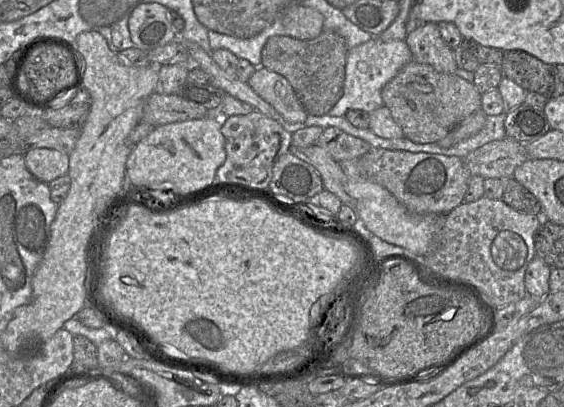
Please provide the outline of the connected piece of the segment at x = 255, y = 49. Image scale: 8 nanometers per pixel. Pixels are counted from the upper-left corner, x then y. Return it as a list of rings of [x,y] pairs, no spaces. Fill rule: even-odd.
[[[278,17],[260,34],[250,39],[240,39],[209,30],[208,37],[211,50],[226,49],[240,59],[245,59],[260,66],[262,49],[267,40],[277,34],[285,35],[285,30]],[[258,62],[258,63],[257,63]]]

